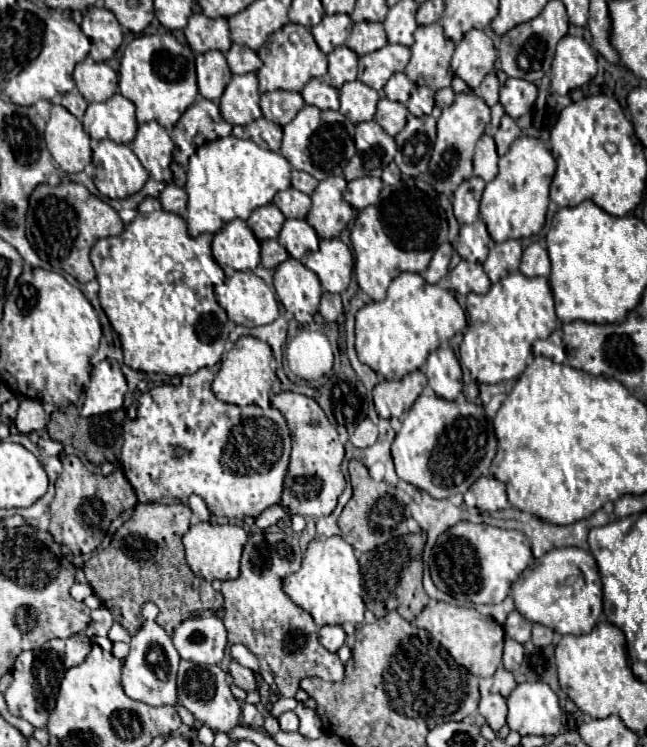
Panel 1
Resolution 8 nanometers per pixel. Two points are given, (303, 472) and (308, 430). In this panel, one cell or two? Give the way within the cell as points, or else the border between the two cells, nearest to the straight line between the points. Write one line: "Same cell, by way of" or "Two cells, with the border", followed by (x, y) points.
Same cell, by way of (306, 472)

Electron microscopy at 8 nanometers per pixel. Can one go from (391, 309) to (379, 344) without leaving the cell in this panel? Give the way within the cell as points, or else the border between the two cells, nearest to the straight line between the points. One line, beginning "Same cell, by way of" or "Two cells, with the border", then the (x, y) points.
Same cell, by way of (377, 324)

